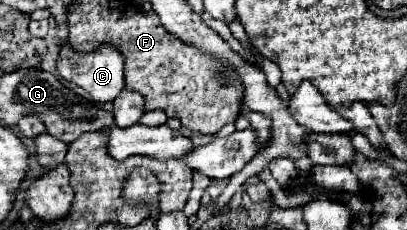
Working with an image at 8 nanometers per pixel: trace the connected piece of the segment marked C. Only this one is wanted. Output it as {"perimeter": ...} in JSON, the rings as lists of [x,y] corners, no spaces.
{"perimeter":[[[63,45],[59,61],[57,61],[57,69],[59,69],[59,75],[65,81],[71,81],[71,83],[83,87],[91,95],[91,99],[95,103],[109,103],[109,101],[113,101],[125,87],[125,75],[123,75],[125,61],[123,61],[123,55],[115,47],[109,47],[109,45],[101,47],[99,51],[85,53],[85,55],[79,55],[69,45]]]}

